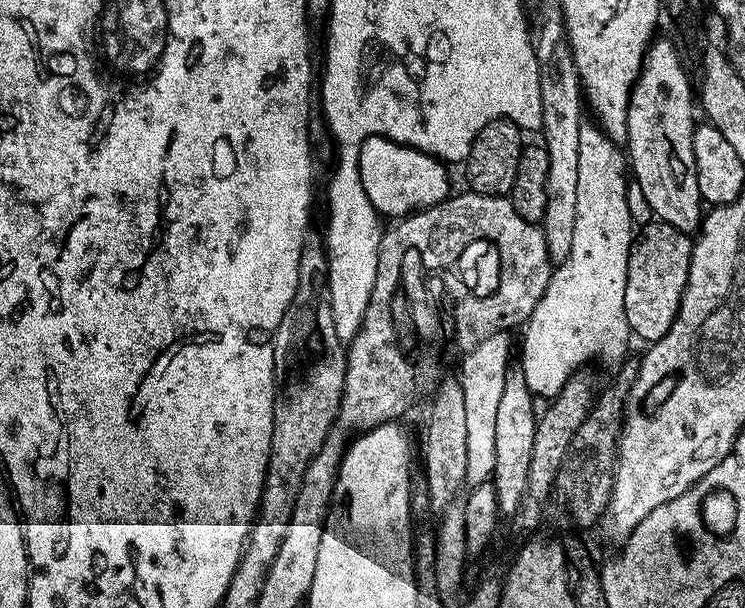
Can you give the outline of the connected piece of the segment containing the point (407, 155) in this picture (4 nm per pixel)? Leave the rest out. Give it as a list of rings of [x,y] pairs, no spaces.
[[[368,136],[360,146],[360,181],[372,205],[385,217],[403,218],[443,202],[449,195],[448,172],[444,168],[435,156],[396,144],[385,136]]]

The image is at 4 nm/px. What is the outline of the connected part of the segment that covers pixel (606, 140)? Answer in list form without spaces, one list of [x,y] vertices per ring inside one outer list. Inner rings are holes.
[[[584,120],[579,133],[576,215],[572,248],[568,258],[555,267],[537,308],[533,310],[532,316],[522,328],[524,353],[521,354],[518,364],[524,369],[526,386],[530,386],[533,397],[557,396],[562,386],[566,386],[568,379],[575,376],[587,360],[598,358],[616,364],[624,360],[629,351],[628,340],[631,340],[632,333],[624,311],[624,290],[626,290],[629,256],[636,238],[636,228],[634,232],[628,200],[628,184],[624,178],[627,172],[627,157],[623,149],[611,137],[605,135],[599,125]]]

